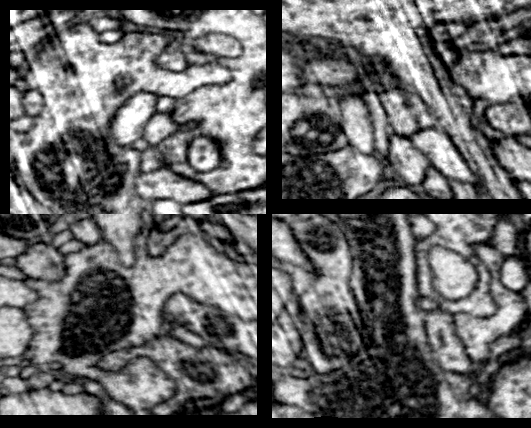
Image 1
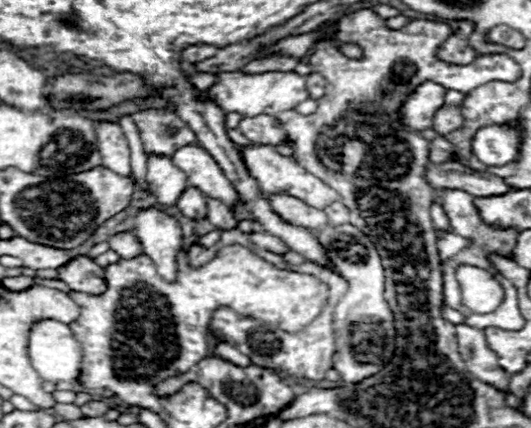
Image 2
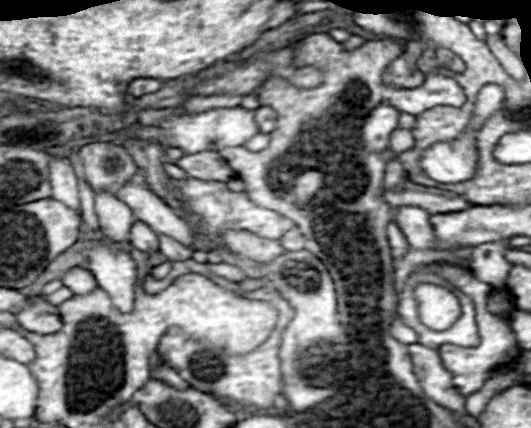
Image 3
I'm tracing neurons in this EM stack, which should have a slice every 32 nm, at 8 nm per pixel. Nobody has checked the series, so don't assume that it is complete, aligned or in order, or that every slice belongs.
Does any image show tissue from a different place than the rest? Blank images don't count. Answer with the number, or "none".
none

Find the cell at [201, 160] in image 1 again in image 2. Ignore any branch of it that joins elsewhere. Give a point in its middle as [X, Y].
[495, 146]

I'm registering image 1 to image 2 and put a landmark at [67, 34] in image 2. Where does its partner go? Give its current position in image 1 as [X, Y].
[315, 18]

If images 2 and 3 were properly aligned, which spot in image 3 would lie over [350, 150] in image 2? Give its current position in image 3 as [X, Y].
[305, 180]

